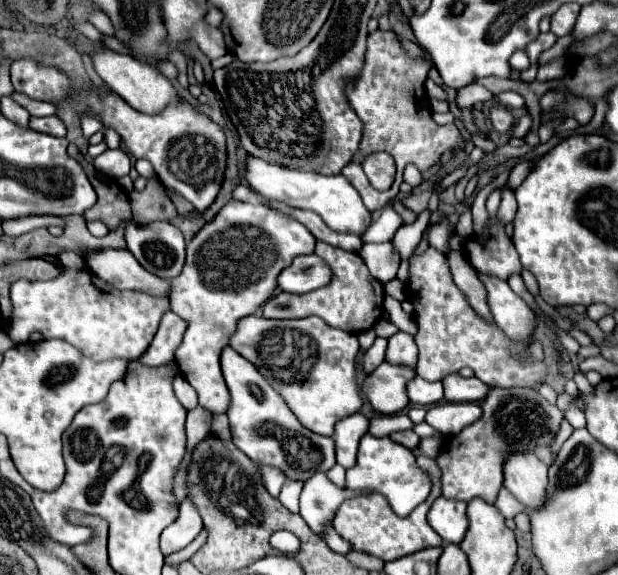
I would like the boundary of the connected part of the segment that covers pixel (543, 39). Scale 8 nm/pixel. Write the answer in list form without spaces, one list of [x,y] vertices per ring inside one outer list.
[[[547,31],[547,33],[539,33],[539,35],[525,47],[531,65],[533,65],[535,61],[537,62],[537,57],[539,57],[543,51],[551,49],[551,47],[555,45],[555,41],[557,41],[557,35],[555,35],[555,33],[551,33],[551,31]]]

